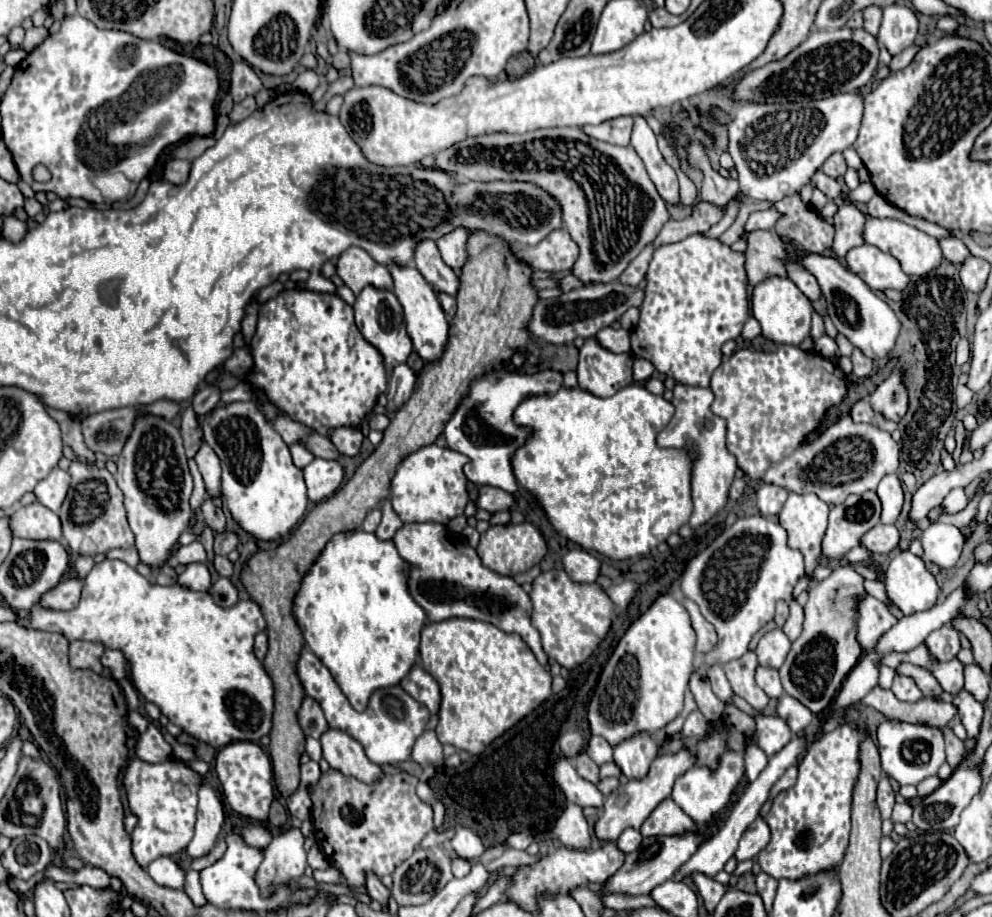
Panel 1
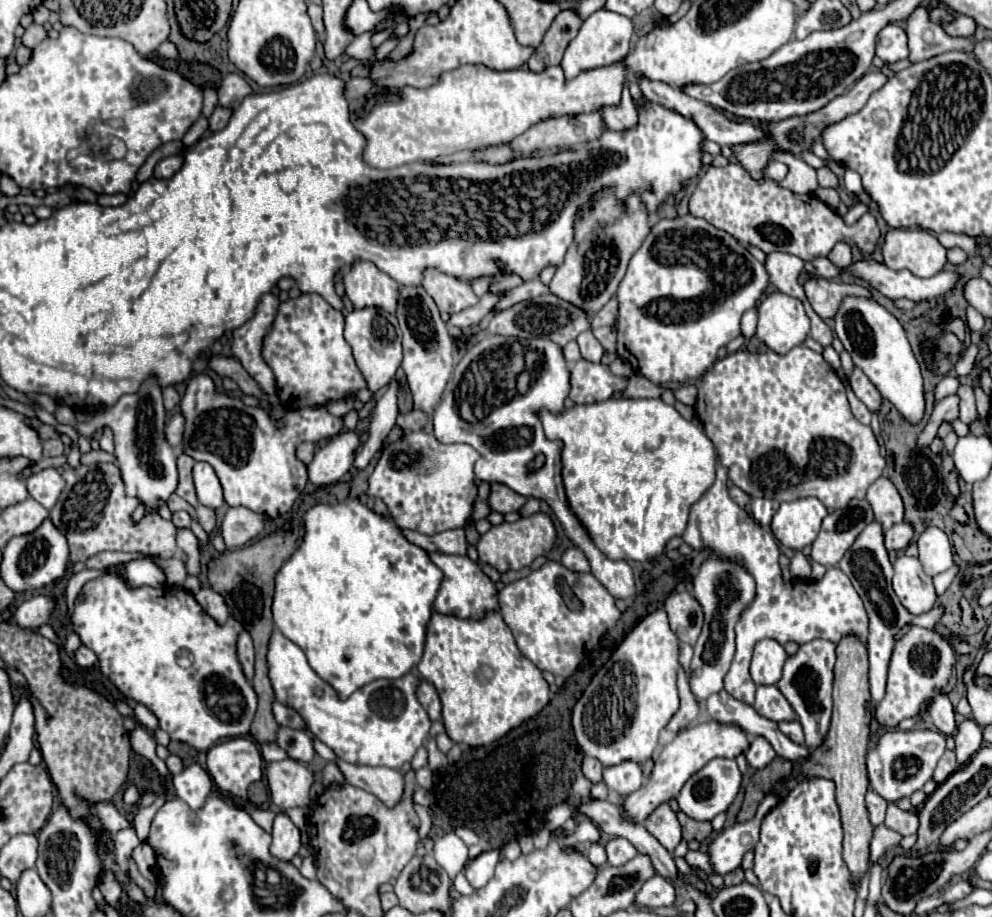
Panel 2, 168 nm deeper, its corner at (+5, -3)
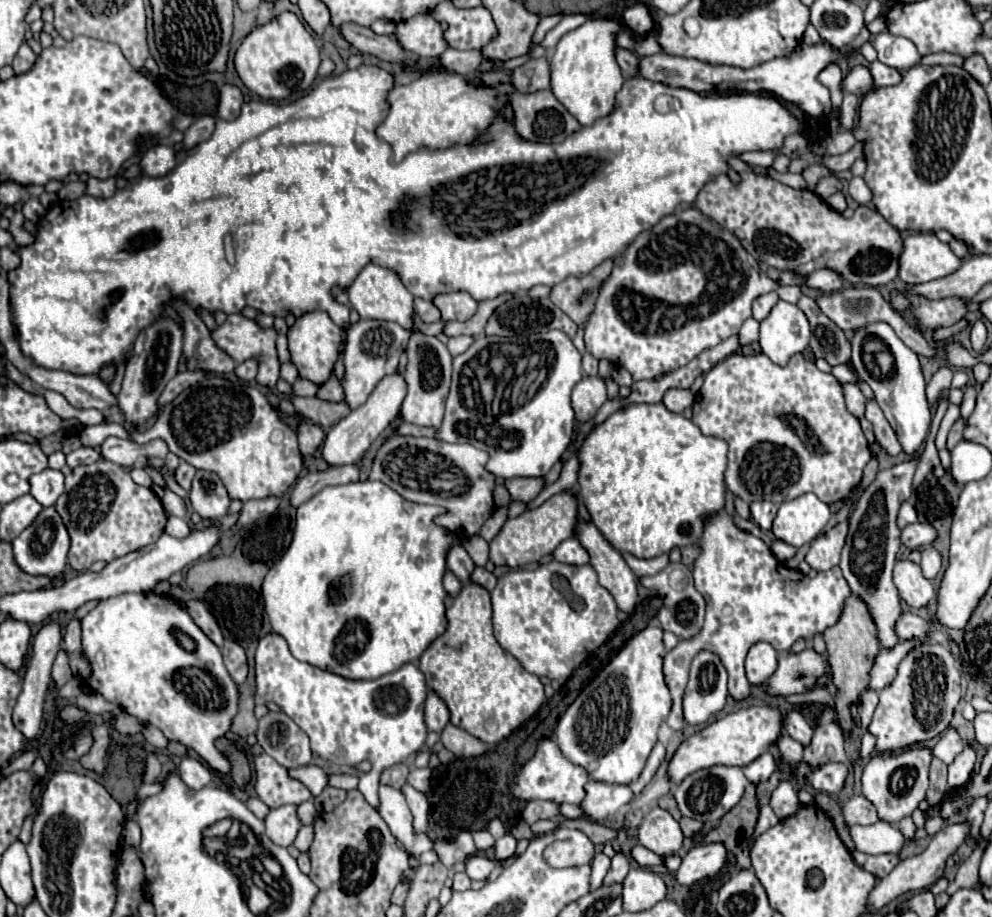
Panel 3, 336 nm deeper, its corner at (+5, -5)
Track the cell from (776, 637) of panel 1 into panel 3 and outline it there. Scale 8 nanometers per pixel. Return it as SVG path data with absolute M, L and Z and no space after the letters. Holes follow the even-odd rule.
M754 643L746 655L746 677L752 685L762 685L778 667L778 655L776 649L770 647L770 643Z

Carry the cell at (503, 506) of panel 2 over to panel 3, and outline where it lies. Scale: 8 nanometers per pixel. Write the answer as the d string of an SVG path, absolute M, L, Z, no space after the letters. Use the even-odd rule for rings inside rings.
M514 477L506 481L512 499L530 503L544 487L544 477Z

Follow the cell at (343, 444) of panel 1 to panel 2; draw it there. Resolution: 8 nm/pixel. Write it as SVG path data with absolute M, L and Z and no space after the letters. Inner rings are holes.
M206 373L188 381L180 411L186 417L182 451L214 467L230 507L248 507L266 519L288 513L306 487L306 465L296 459L296 447L304 441L332 439L344 429L342 417L334 417L324 407L292 409L282 421L274 421L264 409L246 407L240 399L218 393L214 379Z

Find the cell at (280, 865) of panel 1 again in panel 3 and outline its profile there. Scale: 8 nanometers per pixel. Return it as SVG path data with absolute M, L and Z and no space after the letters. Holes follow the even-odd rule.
M282 805L282 807L270 809L270 813L264 819L264 825L266 825L266 835L270 837L272 843L280 847L292 845L298 829L302 827L296 809L298 805Z

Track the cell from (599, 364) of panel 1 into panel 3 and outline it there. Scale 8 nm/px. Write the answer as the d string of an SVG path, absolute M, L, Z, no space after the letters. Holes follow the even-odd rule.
M584 377L572 391L572 409L576 413L576 421L590 421L606 399L604 381L600 377Z

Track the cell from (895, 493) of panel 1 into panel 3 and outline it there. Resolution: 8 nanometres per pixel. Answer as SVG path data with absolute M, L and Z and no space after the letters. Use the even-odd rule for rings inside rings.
M902 503L900 513L898 513L898 527L904 529L910 523L916 523L916 509L910 503Z

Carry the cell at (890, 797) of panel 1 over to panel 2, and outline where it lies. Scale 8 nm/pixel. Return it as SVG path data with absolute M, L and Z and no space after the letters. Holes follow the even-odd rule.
M868 789L868 793L866 793L866 807L868 807L868 813L870 813L872 825L884 823L886 805L888 805L888 801L884 797L880 797L878 793L874 793L872 789Z

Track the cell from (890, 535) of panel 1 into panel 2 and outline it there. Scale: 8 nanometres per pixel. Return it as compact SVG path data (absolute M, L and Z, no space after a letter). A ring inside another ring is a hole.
M898 523L884 531L884 545L888 551L900 551L900 549L908 547L912 535L914 535L914 531L912 531L910 523Z

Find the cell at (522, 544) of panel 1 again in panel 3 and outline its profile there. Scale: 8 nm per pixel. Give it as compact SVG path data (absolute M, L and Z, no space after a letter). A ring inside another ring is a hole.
M566 489L544 501L540 507L524 511L514 519L508 519L506 525L490 543L490 561L494 565L508 565L510 569L534 563L544 555L552 553L564 539L572 537L576 533L576 523L578 523L578 497L572 495L570 489Z

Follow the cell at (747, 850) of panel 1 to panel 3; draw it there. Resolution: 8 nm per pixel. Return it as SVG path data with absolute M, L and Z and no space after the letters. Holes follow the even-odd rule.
M720 843L692 847L676 871L676 881L680 885L692 885L708 875L716 875L726 863L726 849Z

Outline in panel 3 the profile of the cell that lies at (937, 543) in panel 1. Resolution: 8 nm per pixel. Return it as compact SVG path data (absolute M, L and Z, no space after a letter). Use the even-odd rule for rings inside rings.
M928 547L928 549L922 549L922 573L926 579L934 579L940 569L942 569L942 557L940 553L934 549L934 547Z

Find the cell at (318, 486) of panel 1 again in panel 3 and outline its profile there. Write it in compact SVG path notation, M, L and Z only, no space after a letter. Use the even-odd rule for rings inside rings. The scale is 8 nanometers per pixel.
M394 371L392 375L386 375L376 385L376 389L370 393L370 397L368 397L368 401L364 405L360 405L358 409L348 413L344 419L340 419L328 431L328 435L324 439L324 447L322 447L322 457L330 465L350 465L350 463L356 463L364 455L364 451L372 445L372 441L396 419L396 415L400 413L404 397L406 397L404 375L400 371Z

